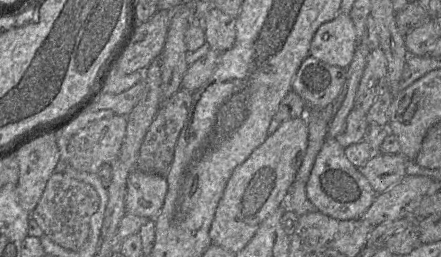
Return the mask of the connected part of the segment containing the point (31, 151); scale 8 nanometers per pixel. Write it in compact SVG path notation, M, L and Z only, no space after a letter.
M48 134L25 145L16 154L19 178L16 194L19 204L32 213L60 160L56 134Z

